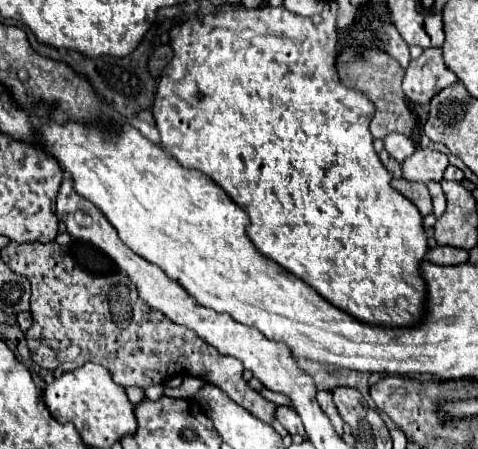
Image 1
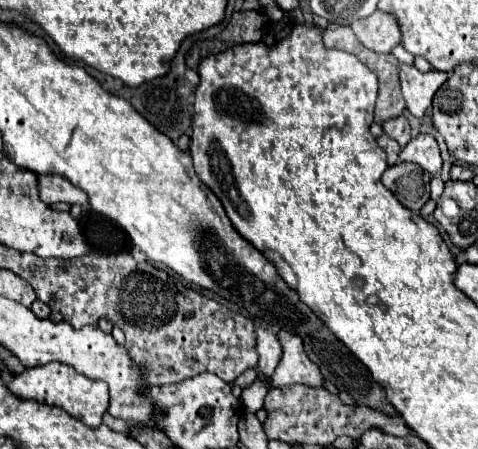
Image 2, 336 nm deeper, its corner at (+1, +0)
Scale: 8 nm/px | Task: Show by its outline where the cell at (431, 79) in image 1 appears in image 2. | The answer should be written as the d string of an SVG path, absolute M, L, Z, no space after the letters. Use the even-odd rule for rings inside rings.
M400 65L400 83L406 107L414 117L424 117L432 105L432 97L438 87L448 79L446 73L428 71L422 73L414 65Z

